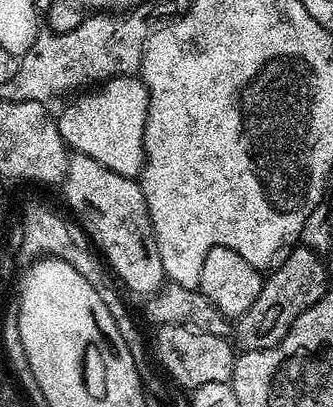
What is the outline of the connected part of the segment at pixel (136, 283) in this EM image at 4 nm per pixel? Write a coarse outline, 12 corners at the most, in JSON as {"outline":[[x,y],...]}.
{"outline":[[74,152],[72,216],[116,280],[167,278],[140,184]]}

